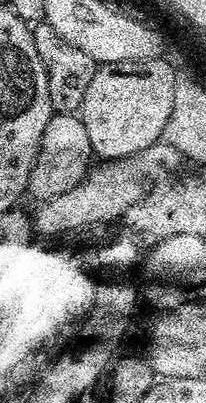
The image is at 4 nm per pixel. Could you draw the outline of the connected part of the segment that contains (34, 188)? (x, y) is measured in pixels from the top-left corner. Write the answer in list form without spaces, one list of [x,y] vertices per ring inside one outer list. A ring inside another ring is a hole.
[[[53,114],[52,120],[42,133],[40,148],[28,178],[27,194],[29,196],[32,194],[36,201],[43,201],[67,193],[69,189],[74,189],[74,185],[78,185],[78,181],[82,181],[88,176],[93,163],[94,156],[90,137],[86,133],[86,125],[82,125],[79,114]]]

